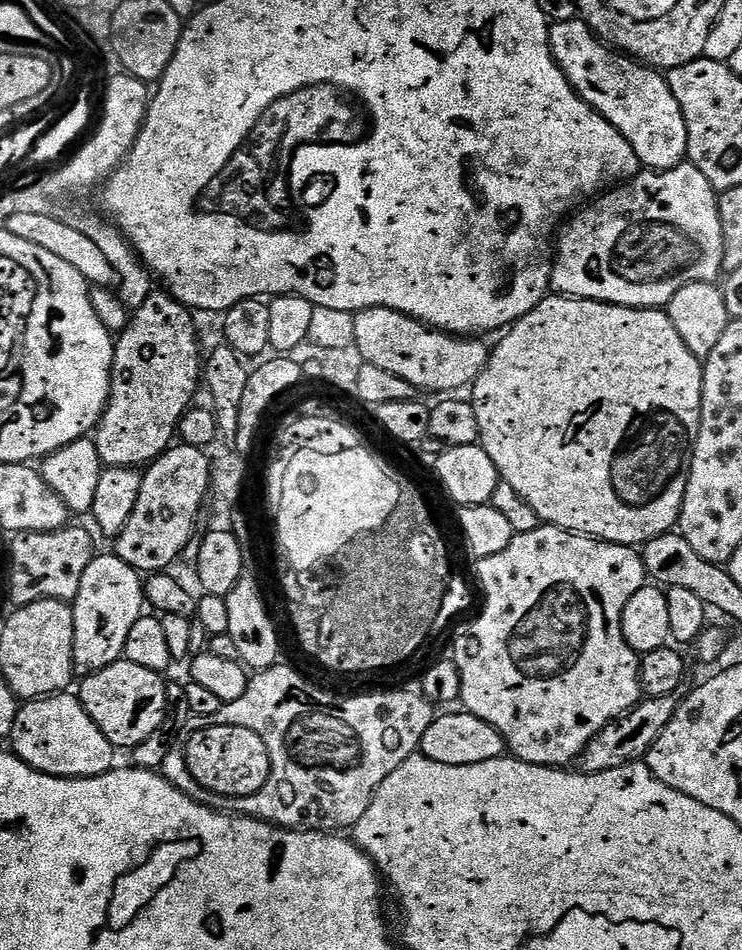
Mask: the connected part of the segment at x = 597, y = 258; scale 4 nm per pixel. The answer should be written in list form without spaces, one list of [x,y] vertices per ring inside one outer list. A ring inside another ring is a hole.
[[[685,162],[679,164],[676,168],[641,171],[640,175],[634,176],[631,180],[605,191],[595,202],[589,203],[583,210],[577,211],[563,225],[562,231],[559,233],[558,243],[554,248],[550,288],[553,293],[561,296],[574,296],[578,300],[600,300],[603,304],[621,304],[627,308],[663,309],[670,302],[670,298],[674,298],[674,294],[678,294],[678,290],[682,290],[682,286],[693,284],[694,282],[710,284],[719,281],[725,268],[726,241],[724,238],[724,223],[720,217],[718,193],[716,189],[710,186],[710,182],[706,182],[706,177],[702,174],[702,170],[698,170],[692,164]]]

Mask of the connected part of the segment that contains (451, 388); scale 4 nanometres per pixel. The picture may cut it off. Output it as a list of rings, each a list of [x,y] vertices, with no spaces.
[[[367,308],[354,315],[355,351],[360,351],[360,360],[366,364],[379,366],[382,370],[390,370],[390,374],[398,374],[398,378],[406,378],[417,390],[424,388],[428,392],[444,392],[440,394],[456,394],[459,388],[467,389],[475,384],[476,379],[488,364],[490,348],[480,338],[461,338],[446,332],[430,328],[421,320],[410,318],[398,310],[389,308]]]

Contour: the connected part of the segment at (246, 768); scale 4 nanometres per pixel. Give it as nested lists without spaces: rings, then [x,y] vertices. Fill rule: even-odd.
[[[219,724],[191,731],[189,737],[183,747],[184,760],[194,780],[205,791],[230,798],[248,797],[257,793],[269,780],[272,769],[269,750],[254,731],[233,724]]]

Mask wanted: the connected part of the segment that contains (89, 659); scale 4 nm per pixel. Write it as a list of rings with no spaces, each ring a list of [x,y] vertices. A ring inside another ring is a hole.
[[[115,554],[93,555],[90,566],[86,566],[86,574],[82,577],[82,586],[78,586],[78,594],[71,601],[71,606],[74,614],[76,672],[97,672],[123,657],[130,629],[146,612],[145,581],[141,573],[122,562],[122,558]]]

